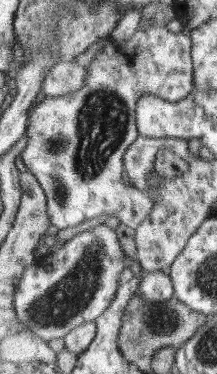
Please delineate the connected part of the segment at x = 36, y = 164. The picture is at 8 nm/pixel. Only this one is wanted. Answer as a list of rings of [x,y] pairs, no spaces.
[[[138,25],[138,28],[131,35],[128,40],[115,40],[115,38],[110,37],[108,39],[109,43],[99,49],[95,59],[88,68],[88,78],[84,83],[86,86],[80,88],[76,92],[71,92],[63,97],[51,98],[42,97],[34,108],[30,110],[29,114],[29,124],[28,130],[26,131],[26,136],[28,137],[28,142],[24,152],[22,152],[22,158],[27,166],[27,170],[31,171],[41,183],[43,187],[43,192],[47,196],[47,214],[50,214],[52,219],[51,224],[55,227],[69,228],[69,226],[79,226],[79,224],[91,224],[95,223],[99,216],[106,216],[109,218],[116,217],[120,219],[120,222],[136,229],[147,219],[148,215],[151,213],[152,208],[154,208],[155,199],[152,194],[147,194],[141,192],[139,189],[135,189],[133,185],[125,184],[123,182],[123,168],[124,157],[126,156],[127,149],[130,149],[132,145],[138,140],[140,133],[138,132],[138,103],[139,100],[146,95],[154,95],[166,102],[180,102],[185,98],[188,98],[194,92],[194,63],[192,58],[192,38],[191,36],[185,36],[182,33],[175,33],[169,29],[169,27],[161,26],[151,26]]]

